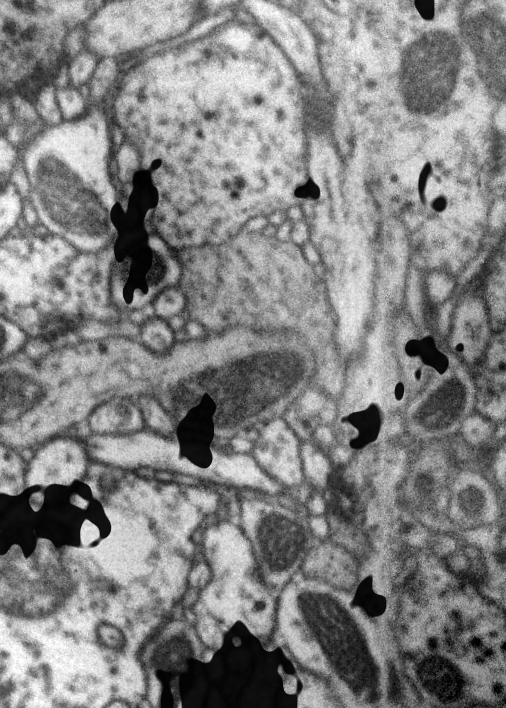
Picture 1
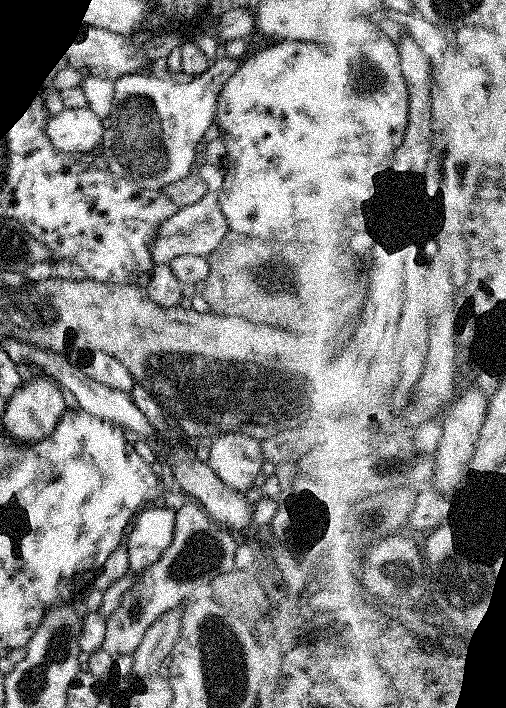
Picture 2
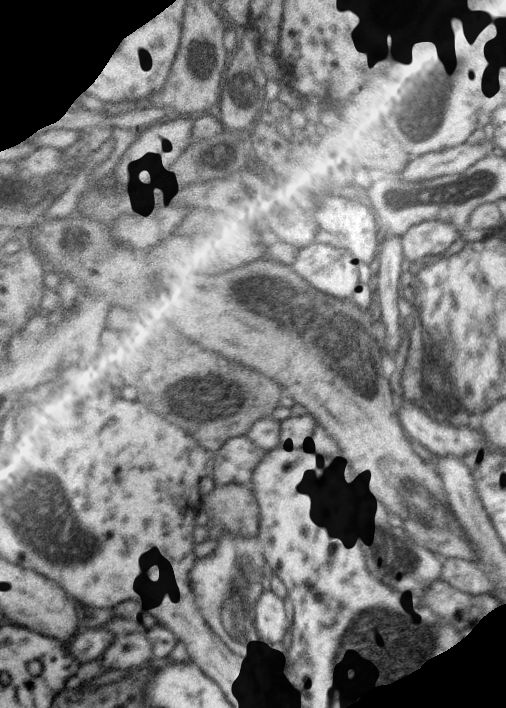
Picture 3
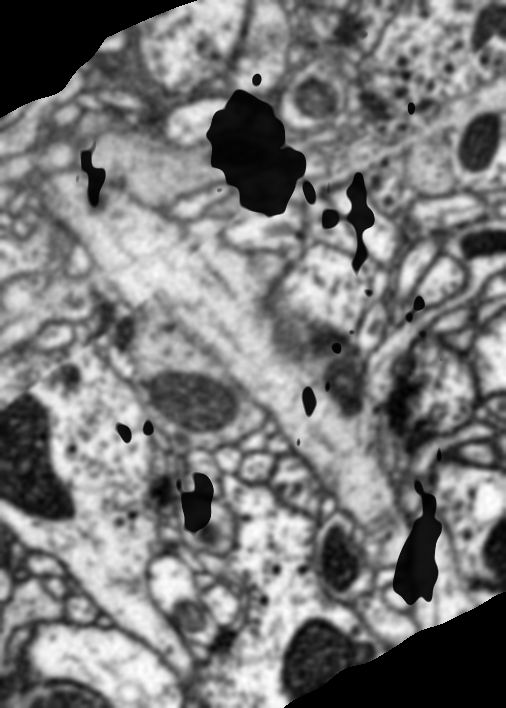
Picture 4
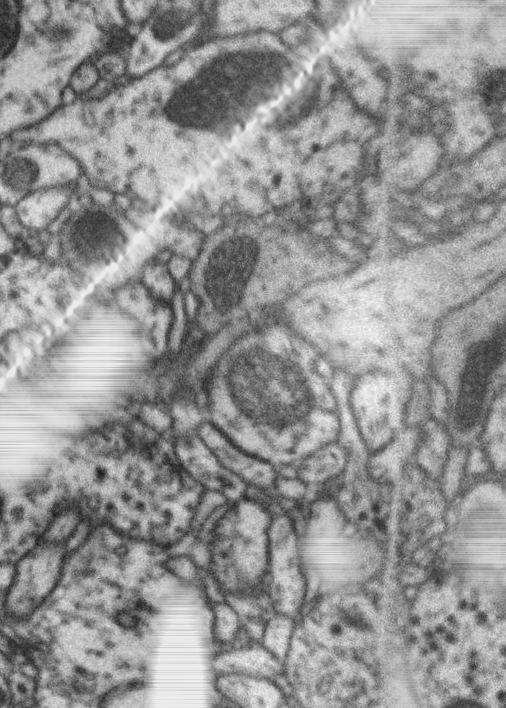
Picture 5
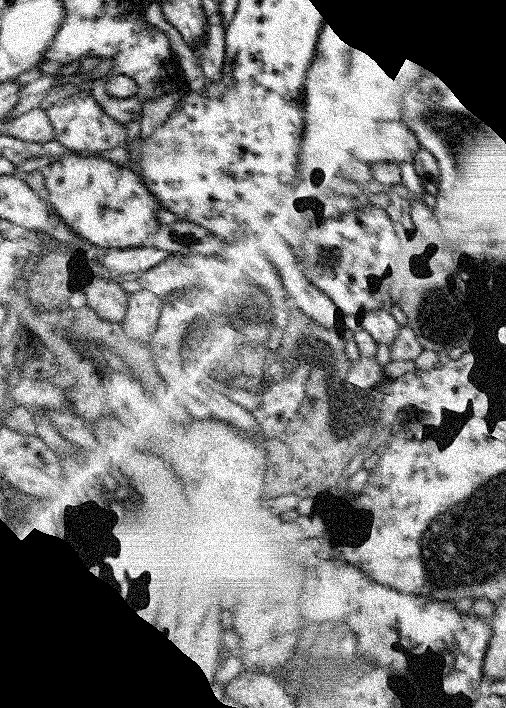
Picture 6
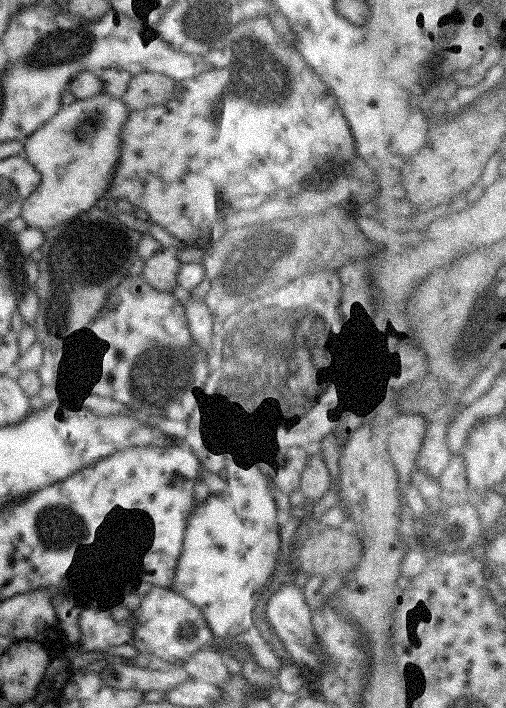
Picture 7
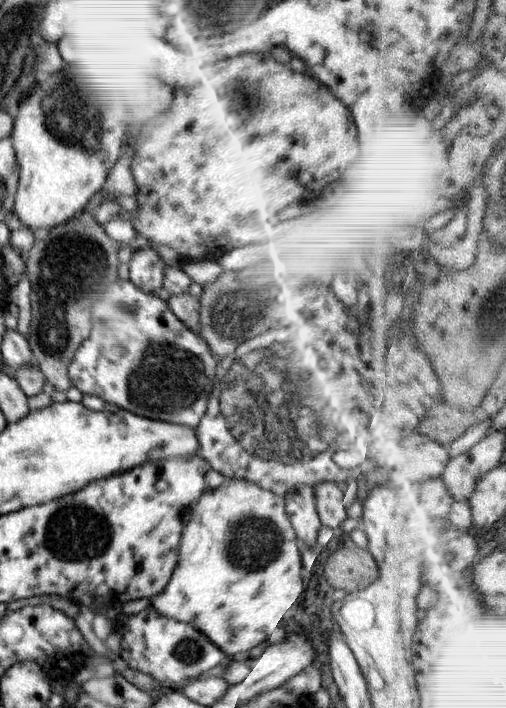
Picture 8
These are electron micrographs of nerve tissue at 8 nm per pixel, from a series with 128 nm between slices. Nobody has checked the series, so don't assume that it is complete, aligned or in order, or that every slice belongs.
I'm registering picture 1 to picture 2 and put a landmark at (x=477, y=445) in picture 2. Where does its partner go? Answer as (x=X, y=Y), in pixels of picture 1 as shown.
(x=497, y=359)

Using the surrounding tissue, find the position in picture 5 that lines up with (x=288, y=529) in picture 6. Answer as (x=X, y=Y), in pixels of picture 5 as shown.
(x=373, y=224)

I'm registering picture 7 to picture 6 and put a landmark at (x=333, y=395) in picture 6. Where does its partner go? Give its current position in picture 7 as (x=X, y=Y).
(x=259, y=267)

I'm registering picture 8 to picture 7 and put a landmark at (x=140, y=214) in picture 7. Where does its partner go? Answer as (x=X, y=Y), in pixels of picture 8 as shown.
(x=119, y=224)

